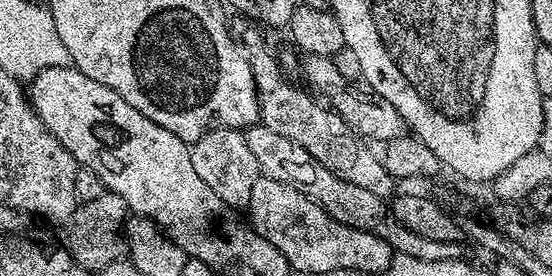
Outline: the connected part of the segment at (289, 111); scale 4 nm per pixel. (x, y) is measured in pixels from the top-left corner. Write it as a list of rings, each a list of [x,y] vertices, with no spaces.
[[[236,16],[230,22],[230,27],[247,54],[249,71],[253,71],[261,124],[269,127],[269,131],[277,131],[277,135],[285,135],[285,139],[293,139],[293,143],[301,143],[301,147],[305,147],[305,151],[309,151],[309,155],[313,155],[313,159],[317,159],[321,167],[329,167],[329,171],[333,171],[337,179],[345,179],[345,183],[354,183],[356,187],[368,189],[378,197],[394,198],[397,193],[397,178],[389,175],[380,154],[374,153],[371,150],[374,148],[351,130],[345,119],[341,119],[341,115],[337,115],[334,109],[320,103],[306,88],[298,89],[283,74],[283,69],[274,55],[263,46],[263,37],[255,30],[258,28],[248,18]]]

